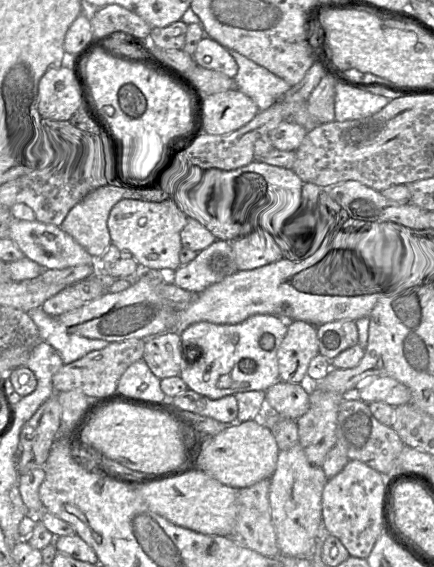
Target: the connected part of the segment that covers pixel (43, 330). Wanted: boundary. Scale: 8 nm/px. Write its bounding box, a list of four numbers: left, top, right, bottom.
[27,308,108,364]

